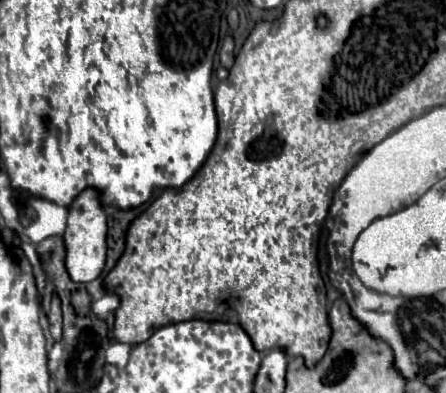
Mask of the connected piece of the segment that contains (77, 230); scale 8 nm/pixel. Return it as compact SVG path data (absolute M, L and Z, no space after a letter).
M85 189L69 205L67 229L63 233L65 247L67 247L65 265L67 265L67 271L73 281L87 283L101 275L101 271L105 267L105 253L107 253L105 237L107 237L107 213L101 205L101 195L97 193L97 189Z

